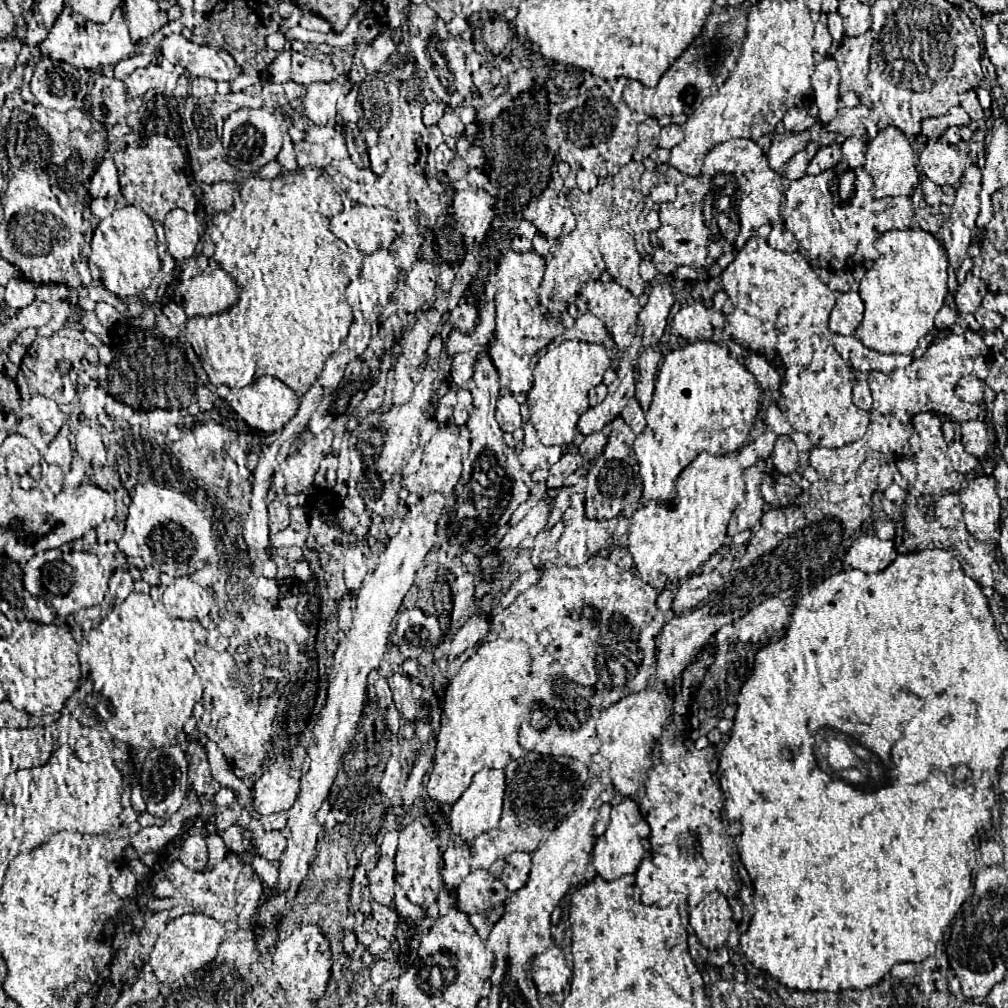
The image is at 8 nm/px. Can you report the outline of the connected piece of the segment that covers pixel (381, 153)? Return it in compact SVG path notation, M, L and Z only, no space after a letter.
M378 143L374 147L368 149L368 159L370 159L370 169L380 175L384 171L384 163L386 163L386 157L388 157L388 147Z

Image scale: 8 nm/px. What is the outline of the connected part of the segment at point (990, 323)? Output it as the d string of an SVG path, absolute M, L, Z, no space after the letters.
M980 307L980 309L976 311L976 321L978 321L984 329L998 329L998 325L1002 323L1002 315Z

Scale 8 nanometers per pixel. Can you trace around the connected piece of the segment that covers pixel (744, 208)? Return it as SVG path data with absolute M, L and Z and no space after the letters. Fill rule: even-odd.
M728 139L716 145L702 163L702 173L698 177L686 177L684 183L676 187L676 199L670 203L660 205L660 227L650 231L652 243L652 261L660 267L662 273L674 273L678 265L692 265L692 267L708 267L712 261L718 259L720 253L732 251L736 253L742 245L756 235L762 223L772 223L780 217L782 207L782 175L768 165L766 155L752 139ZM722 197L728 197L728 207L720 209L718 203Z

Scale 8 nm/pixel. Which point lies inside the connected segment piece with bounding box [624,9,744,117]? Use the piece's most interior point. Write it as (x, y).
(705, 63)

